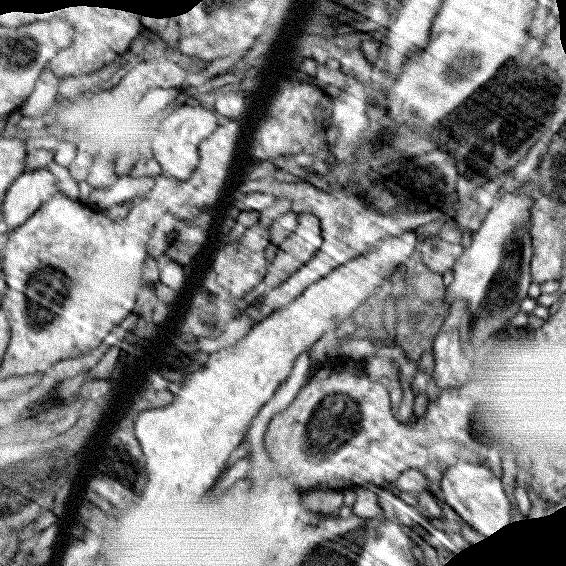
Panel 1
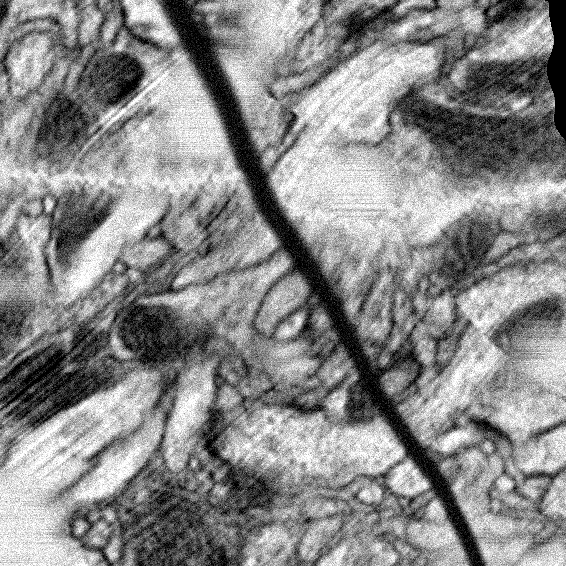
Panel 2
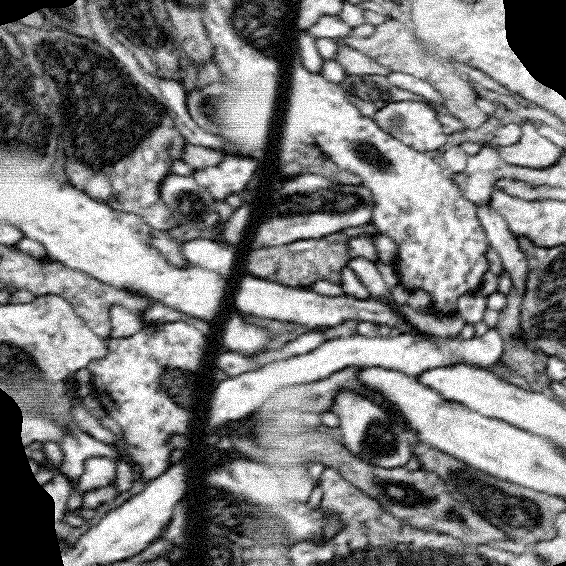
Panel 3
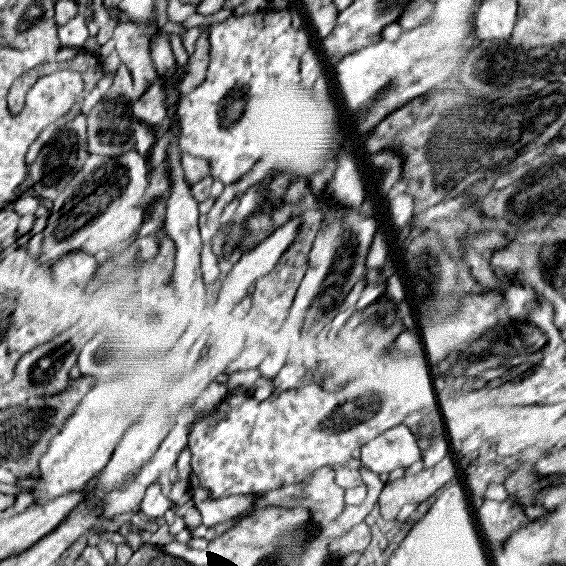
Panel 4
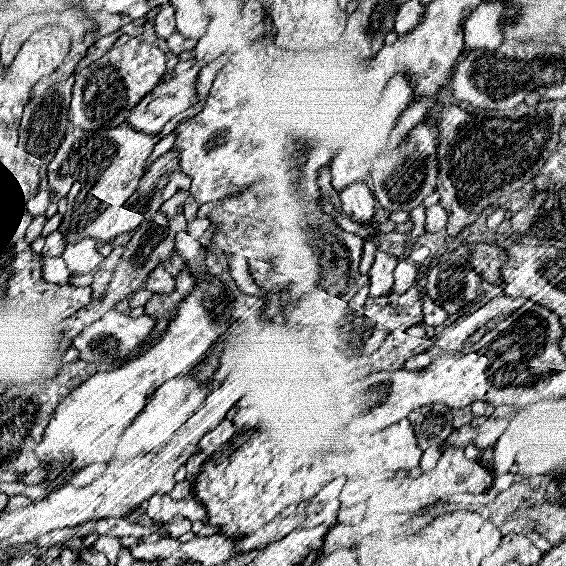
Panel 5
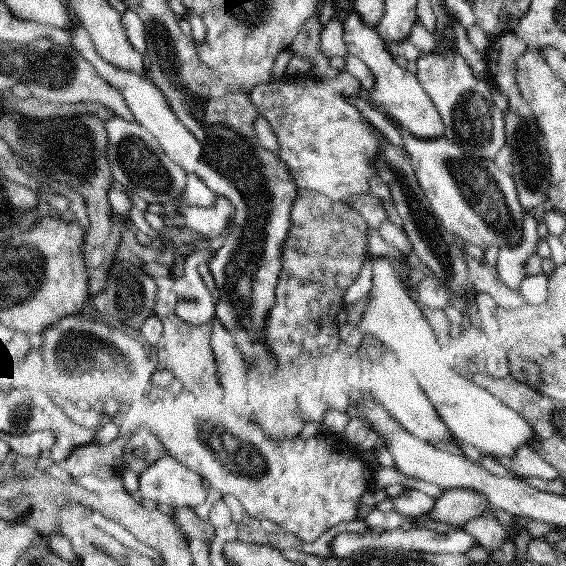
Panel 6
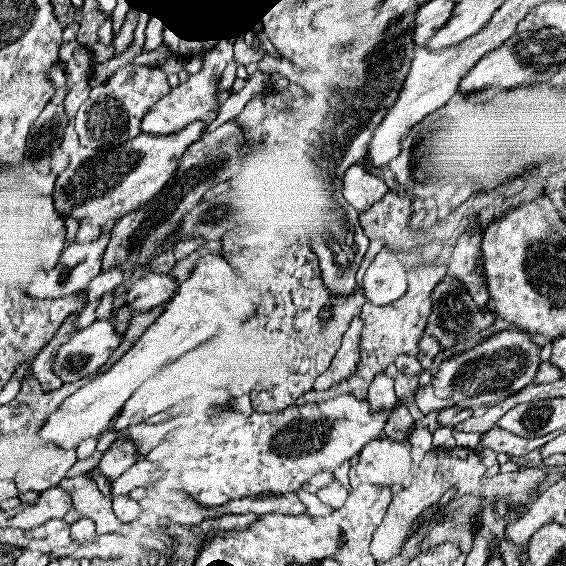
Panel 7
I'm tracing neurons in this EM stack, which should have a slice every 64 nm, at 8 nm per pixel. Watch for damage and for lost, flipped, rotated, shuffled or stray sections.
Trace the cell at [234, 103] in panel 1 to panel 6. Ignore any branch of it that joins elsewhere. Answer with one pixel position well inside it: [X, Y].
[219, 516]

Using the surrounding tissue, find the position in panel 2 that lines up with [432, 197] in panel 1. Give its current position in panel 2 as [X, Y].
[140, 318]

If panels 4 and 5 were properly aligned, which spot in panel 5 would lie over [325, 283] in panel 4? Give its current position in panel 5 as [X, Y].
[327, 283]

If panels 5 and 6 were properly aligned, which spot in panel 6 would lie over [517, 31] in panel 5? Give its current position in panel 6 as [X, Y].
[37, 20]

